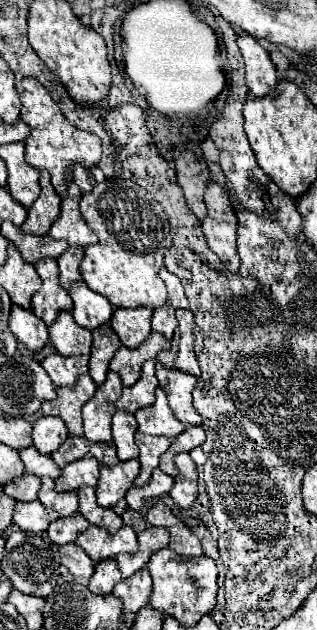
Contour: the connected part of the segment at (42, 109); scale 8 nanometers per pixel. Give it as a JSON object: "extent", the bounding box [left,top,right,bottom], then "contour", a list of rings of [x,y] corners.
{"extent":[16,78,102,198],"contour":[[[22,78],[20,82],[16,82],[16,90],[22,100],[20,118],[32,128],[32,134],[24,142],[26,144],[26,162],[32,168],[48,170],[54,190],[60,194],[60,198],[64,198],[66,180],[72,178],[72,166],[74,164],[82,164],[84,168],[96,166],[102,156],[102,142],[98,136],[72,126],[60,112],[58,104],[52,100],[50,92],[36,78]]]}

